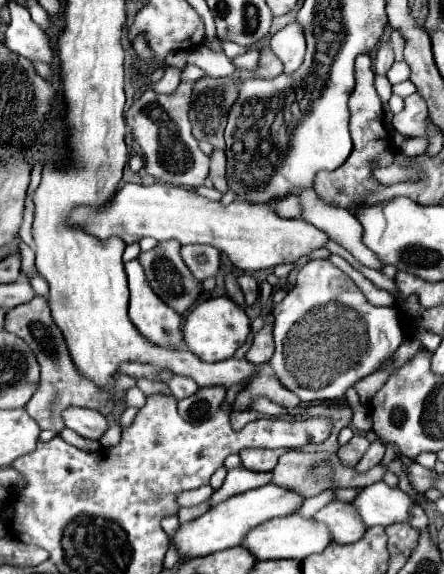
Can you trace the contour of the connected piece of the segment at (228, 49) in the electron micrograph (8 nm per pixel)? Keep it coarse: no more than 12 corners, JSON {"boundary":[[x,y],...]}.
{"boundary":[[220,41],[224,53],[234,59],[249,48],[231,41]]}

